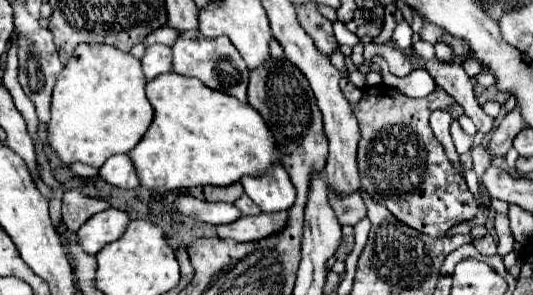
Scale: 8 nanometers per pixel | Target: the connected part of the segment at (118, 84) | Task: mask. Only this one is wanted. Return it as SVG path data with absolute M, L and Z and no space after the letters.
M78 44L54 84L52 118L46 126L48 146L60 162L64 166L82 162L100 168L108 156L130 152L154 116L144 94L146 82L140 60L128 52L104 44Z

